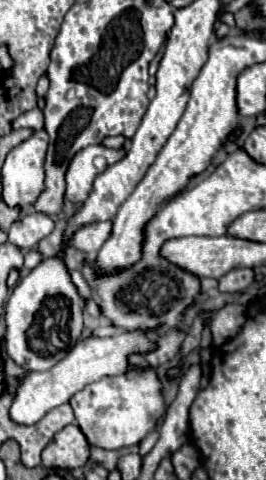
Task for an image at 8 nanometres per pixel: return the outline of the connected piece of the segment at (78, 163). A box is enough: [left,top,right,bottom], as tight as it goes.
[65,140,129,204]

